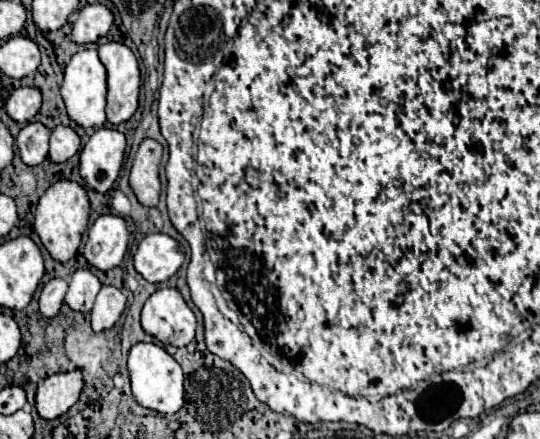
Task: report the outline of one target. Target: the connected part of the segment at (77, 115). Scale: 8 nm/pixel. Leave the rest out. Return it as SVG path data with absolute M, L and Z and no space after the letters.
M83 48L79 50L71 62L65 68L65 80L61 86L61 96L67 106L67 114L71 120L81 124L83 128L101 128L105 126L107 114L105 114L105 104L107 104L107 74L105 66L101 64L97 50L95 48Z

